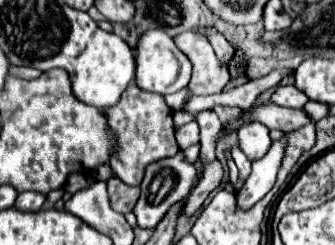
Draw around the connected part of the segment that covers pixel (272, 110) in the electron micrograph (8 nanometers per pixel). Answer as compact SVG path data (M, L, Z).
M274 103L260 105L260 108L254 108L250 116L238 116L234 118L228 126L222 128L222 132L230 132L230 130L238 130L240 126L244 126L246 122L262 122L266 128L278 128L282 132L292 132L298 130L306 124L316 124L304 110L292 110L292 108L284 108Z

